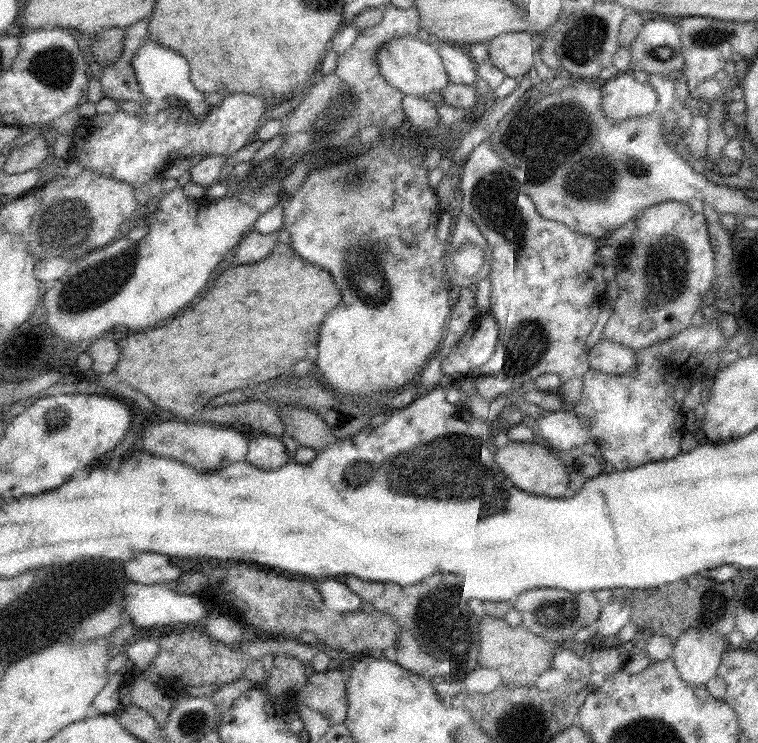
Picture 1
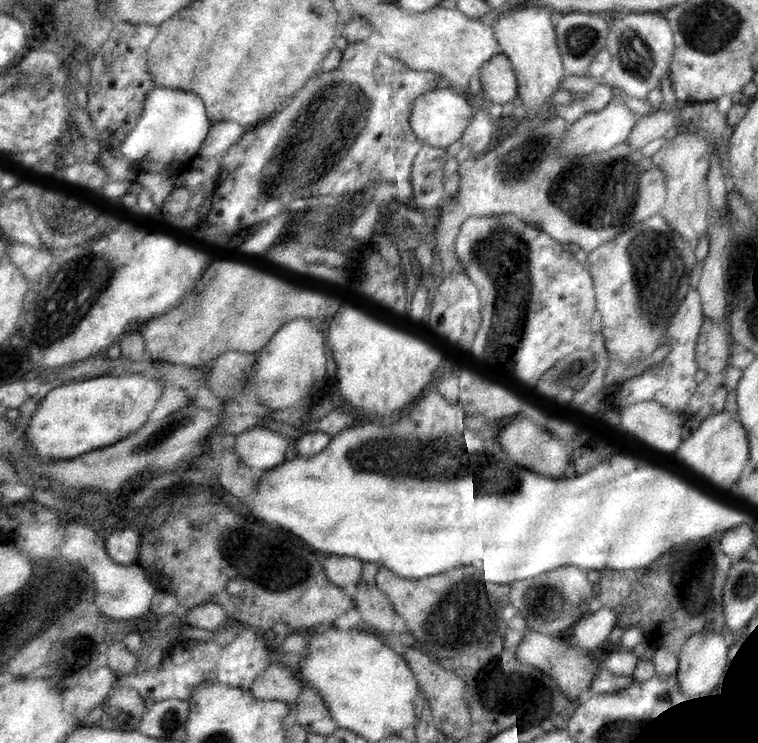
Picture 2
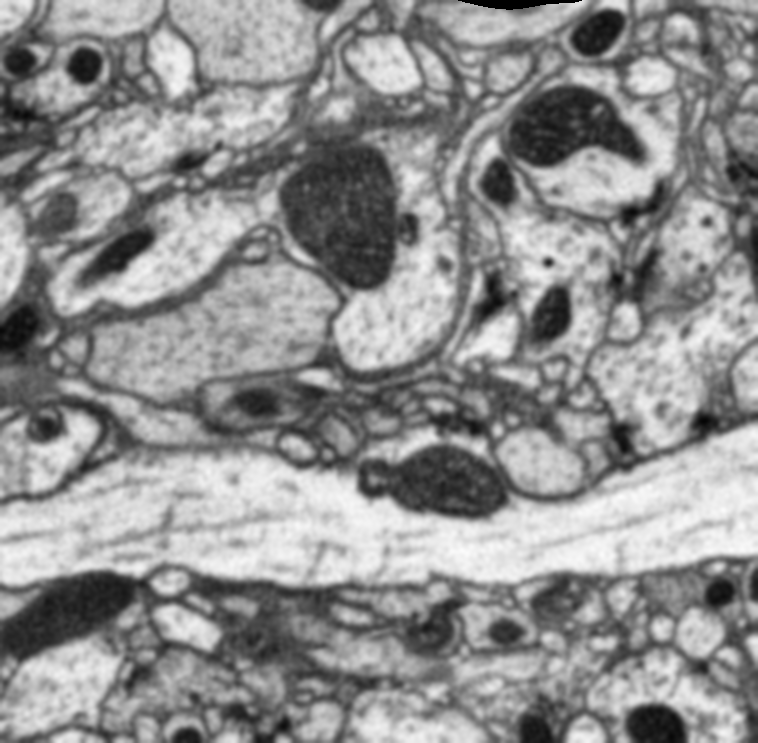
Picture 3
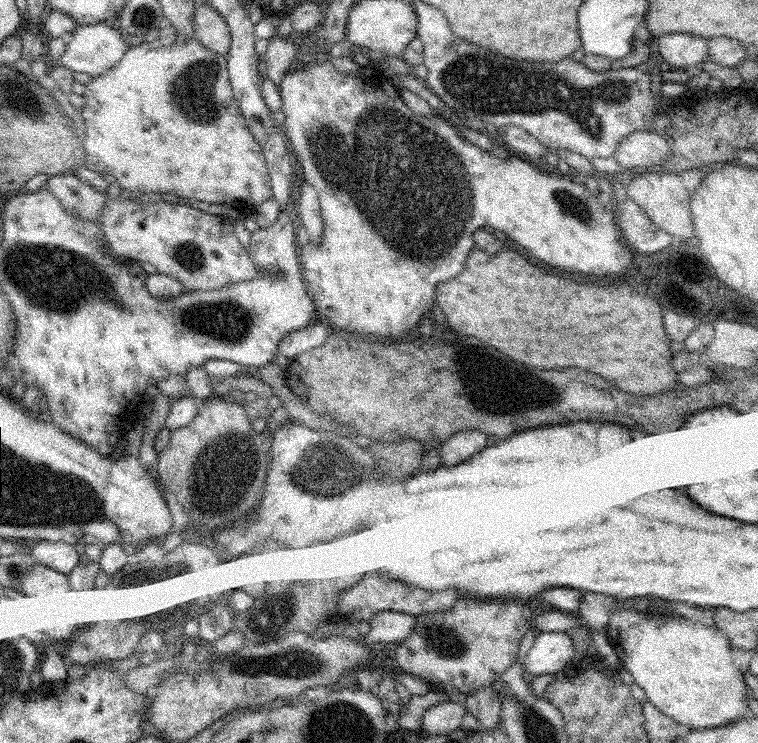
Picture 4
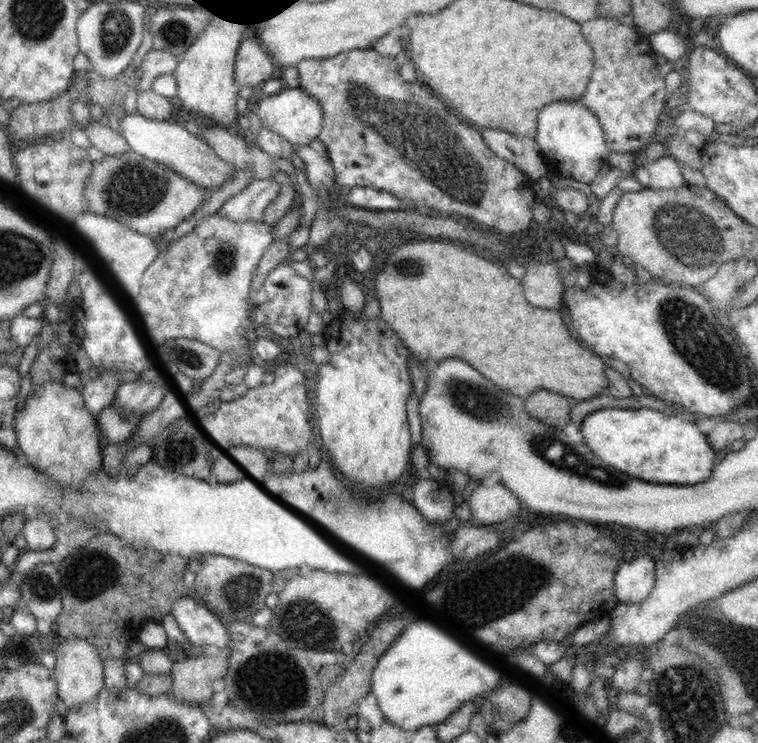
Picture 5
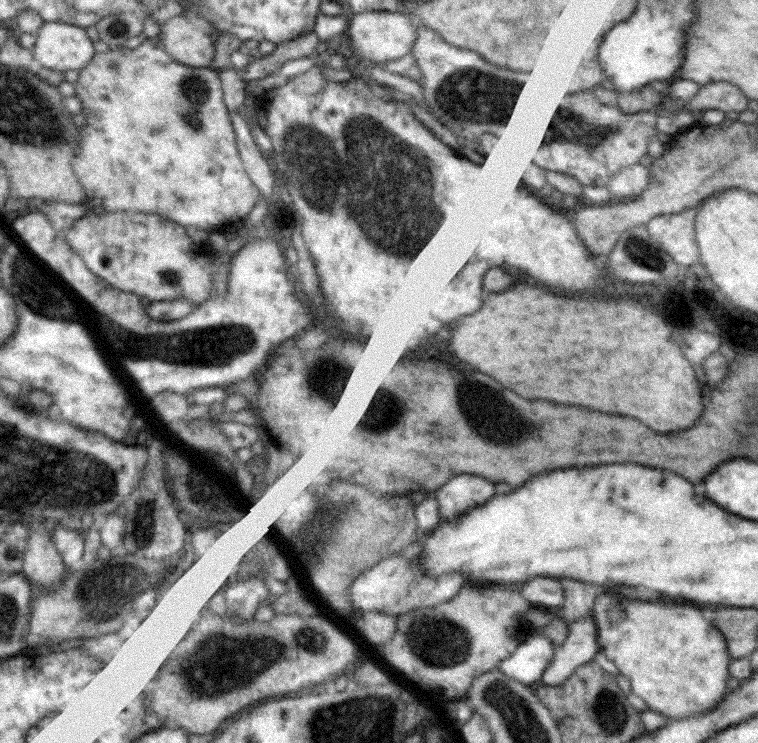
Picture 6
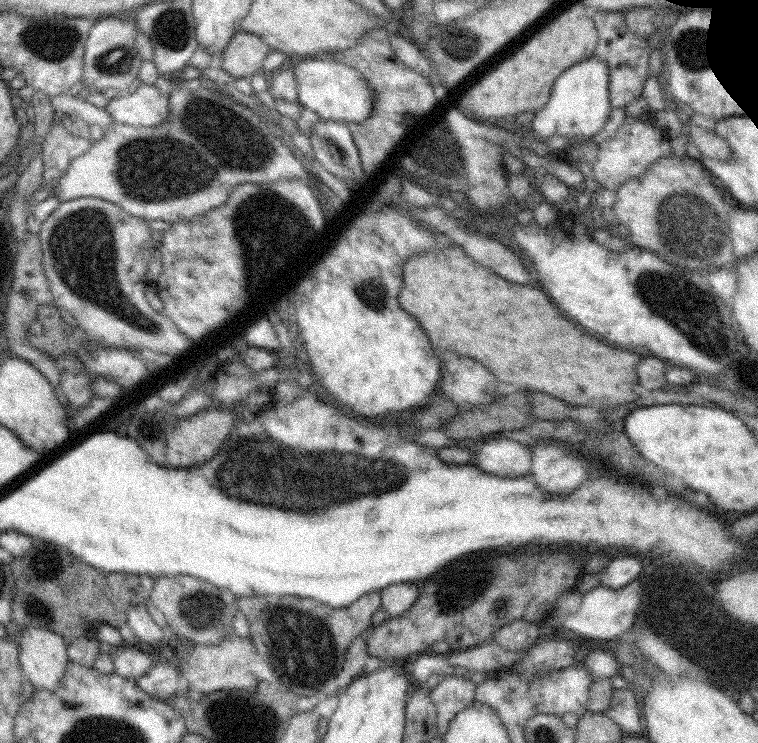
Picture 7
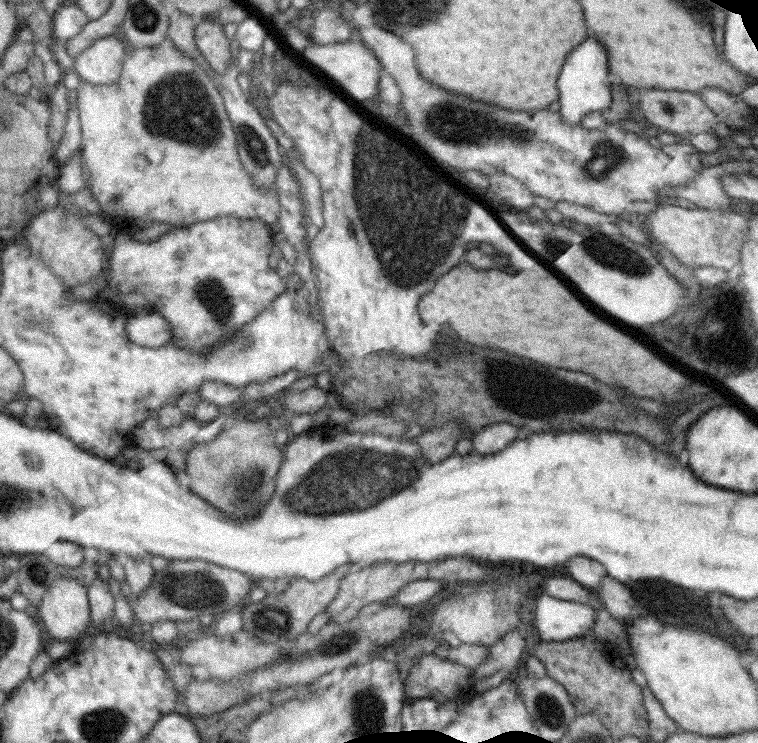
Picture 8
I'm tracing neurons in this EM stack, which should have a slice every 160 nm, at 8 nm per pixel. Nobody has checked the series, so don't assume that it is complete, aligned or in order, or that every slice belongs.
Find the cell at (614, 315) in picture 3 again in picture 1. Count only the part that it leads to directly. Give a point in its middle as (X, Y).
(609, 356)

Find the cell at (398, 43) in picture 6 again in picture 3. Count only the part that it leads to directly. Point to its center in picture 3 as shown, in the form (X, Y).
(386, 64)

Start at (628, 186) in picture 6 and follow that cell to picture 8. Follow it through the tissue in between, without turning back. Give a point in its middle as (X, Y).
(708, 193)

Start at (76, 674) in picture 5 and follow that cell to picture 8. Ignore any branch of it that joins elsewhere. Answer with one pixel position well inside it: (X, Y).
(64, 608)

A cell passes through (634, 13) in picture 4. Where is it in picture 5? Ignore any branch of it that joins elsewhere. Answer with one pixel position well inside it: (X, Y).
(570, 138)

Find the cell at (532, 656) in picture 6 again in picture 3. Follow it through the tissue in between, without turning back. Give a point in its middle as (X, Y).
(176, 625)

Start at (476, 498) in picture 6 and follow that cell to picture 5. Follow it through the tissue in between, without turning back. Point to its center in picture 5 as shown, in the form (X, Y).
(492, 505)

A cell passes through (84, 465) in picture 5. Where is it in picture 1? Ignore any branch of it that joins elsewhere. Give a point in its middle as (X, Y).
(746, 393)

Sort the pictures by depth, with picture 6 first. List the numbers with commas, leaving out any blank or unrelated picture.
6, 4, 8, 3, 1, 7, 2, 5

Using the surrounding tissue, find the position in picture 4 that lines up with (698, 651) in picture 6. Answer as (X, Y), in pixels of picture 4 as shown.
(699, 650)

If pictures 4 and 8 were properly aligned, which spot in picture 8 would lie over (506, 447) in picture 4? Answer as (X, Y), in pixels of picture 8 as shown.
(529, 445)

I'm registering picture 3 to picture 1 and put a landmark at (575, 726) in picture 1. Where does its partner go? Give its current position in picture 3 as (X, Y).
(574, 715)

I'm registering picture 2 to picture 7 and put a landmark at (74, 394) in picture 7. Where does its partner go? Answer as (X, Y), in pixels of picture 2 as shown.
(673, 431)

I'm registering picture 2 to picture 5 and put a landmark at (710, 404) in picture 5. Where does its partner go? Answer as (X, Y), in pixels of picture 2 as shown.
(46, 373)

